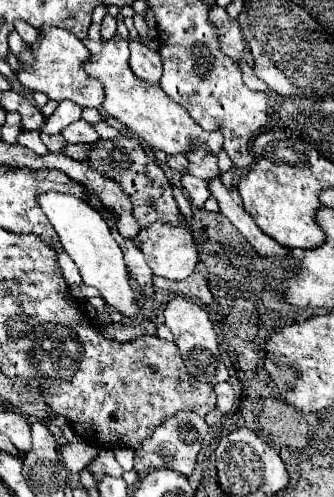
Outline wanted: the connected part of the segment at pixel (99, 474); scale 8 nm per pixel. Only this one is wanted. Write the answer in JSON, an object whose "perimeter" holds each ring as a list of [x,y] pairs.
{"perimeter":[[[100,451],[100,455],[88,467],[92,469],[96,481],[100,481],[104,475],[116,475],[116,477],[120,477],[124,473],[122,467],[118,465],[118,461],[114,459],[112,451]]]}

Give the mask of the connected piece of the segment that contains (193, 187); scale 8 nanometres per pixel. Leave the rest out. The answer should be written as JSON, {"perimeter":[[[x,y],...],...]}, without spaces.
{"perimeter":[[[188,173],[182,175],[182,187],[188,191],[188,197],[192,199],[192,205],[202,209],[206,199],[210,197],[210,191],[208,191],[208,183],[198,179],[198,177],[192,177]]]}

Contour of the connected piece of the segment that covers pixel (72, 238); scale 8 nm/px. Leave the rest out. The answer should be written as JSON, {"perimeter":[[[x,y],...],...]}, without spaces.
{"perimeter":[[[54,191],[40,195],[38,203],[40,203],[42,211],[46,213],[46,217],[50,219],[52,227],[56,229],[64,251],[70,255],[70,259],[80,269],[82,281],[86,285],[96,287],[100,291],[102,299],[106,301],[106,305],[112,305],[124,317],[136,319],[142,313],[144,297],[138,295],[130,287],[128,271],[126,271],[126,265],[124,265],[124,259],[122,259],[122,251],[120,251],[118,243],[114,241],[112,231],[106,225],[106,221],[102,219],[102,215],[96,209],[92,209],[88,203],[80,201],[78,197],[54,193]]]}

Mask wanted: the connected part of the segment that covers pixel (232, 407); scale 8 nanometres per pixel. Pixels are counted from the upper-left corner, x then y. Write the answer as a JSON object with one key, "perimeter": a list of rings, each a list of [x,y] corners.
{"perimeter":[[[223,382],[214,387],[217,396],[217,407],[223,414],[223,417],[232,417],[237,408],[236,395],[229,382]]]}

